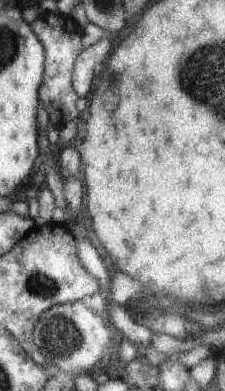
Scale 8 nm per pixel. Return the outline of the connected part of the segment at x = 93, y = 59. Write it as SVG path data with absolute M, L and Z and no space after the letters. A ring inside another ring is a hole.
M108 36L85 48L75 60L73 66L72 84L76 94L82 98L92 90L94 76L98 68L106 62L106 58L112 52L112 42Z

